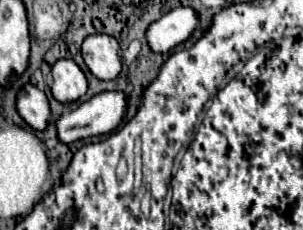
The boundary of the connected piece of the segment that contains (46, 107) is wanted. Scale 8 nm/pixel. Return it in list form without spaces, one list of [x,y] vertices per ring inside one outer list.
[[[26,85],[18,93],[18,113],[20,117],[36,131],[44,131],[50,121],[50,103],[48,97],[34,85]]]

